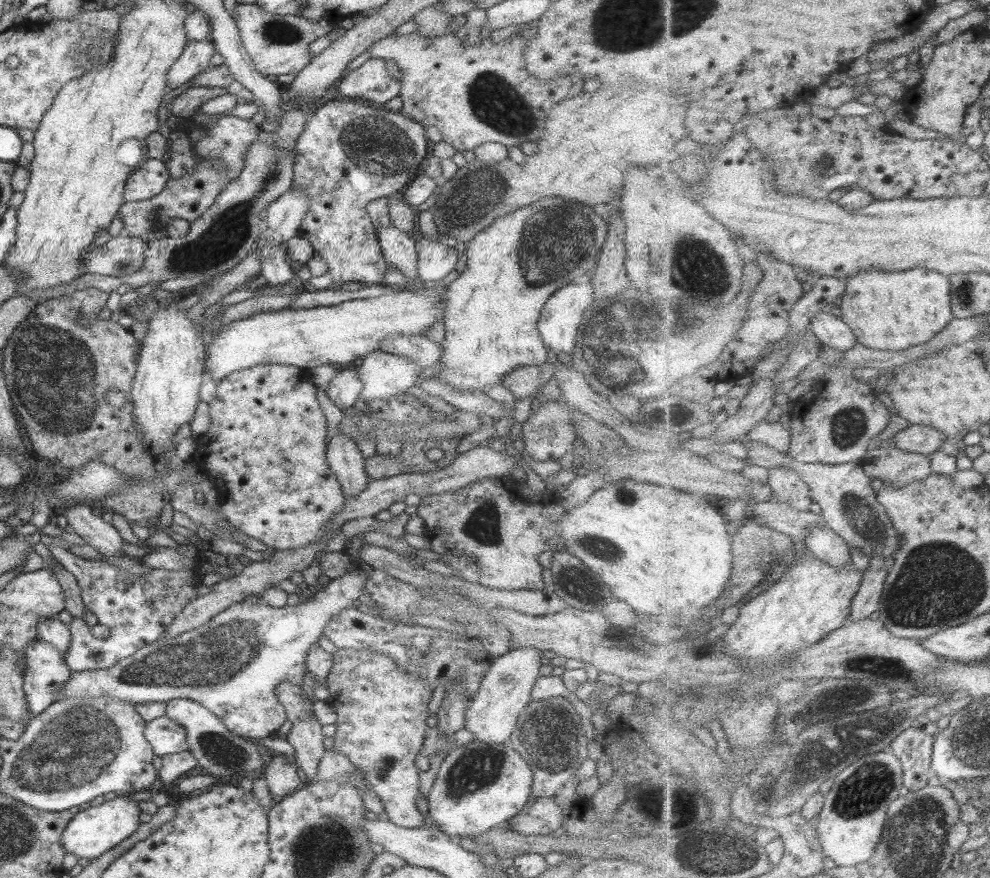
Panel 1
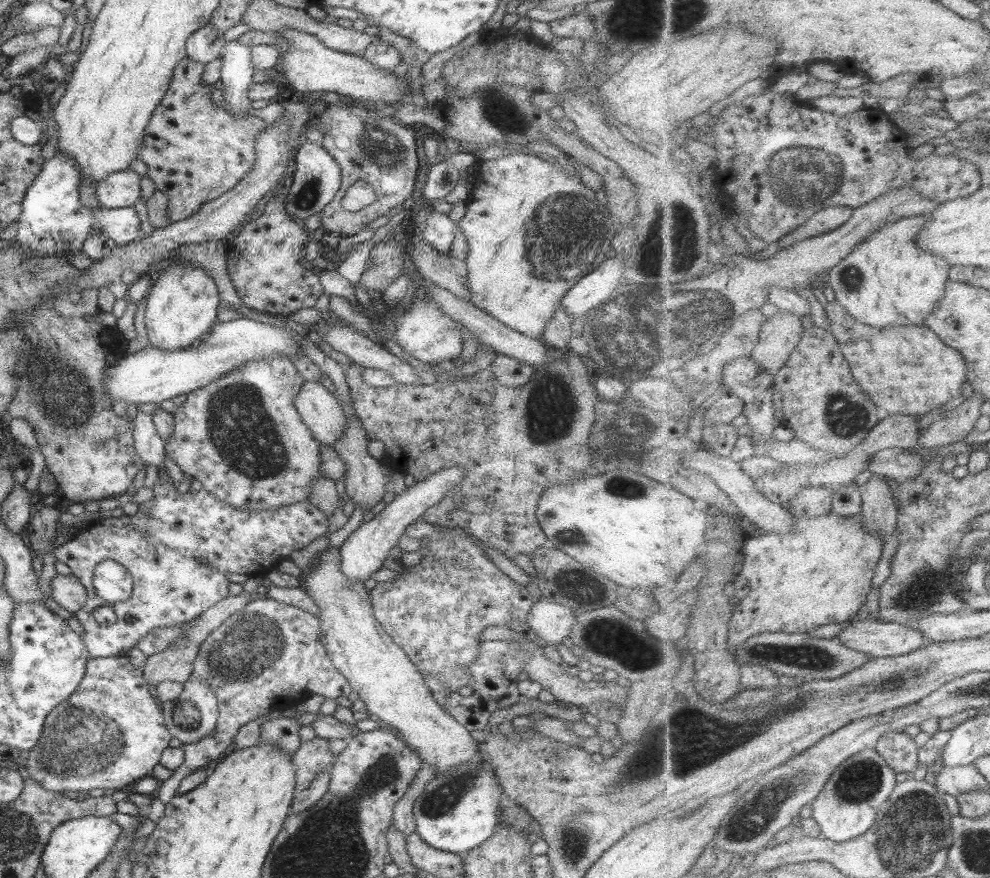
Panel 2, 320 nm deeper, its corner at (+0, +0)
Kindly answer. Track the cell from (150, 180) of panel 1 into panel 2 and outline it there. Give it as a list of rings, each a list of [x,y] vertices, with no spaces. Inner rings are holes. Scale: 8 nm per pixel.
[[[130,169],[108,174],[95,183],[97,203],[107,209],[133,206],[137,198],[140,198],[140,178]]]

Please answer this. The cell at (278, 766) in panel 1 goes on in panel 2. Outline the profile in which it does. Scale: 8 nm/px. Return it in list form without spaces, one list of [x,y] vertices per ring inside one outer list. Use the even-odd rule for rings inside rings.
[[[316,736],[314,739],[303,741],[292,753],[296,793],[305,790],[317,774],[333,763],[334,757],[335,754],[330,751],[327,739]]]

